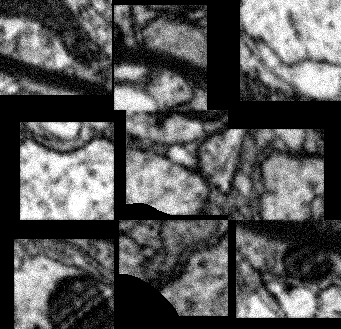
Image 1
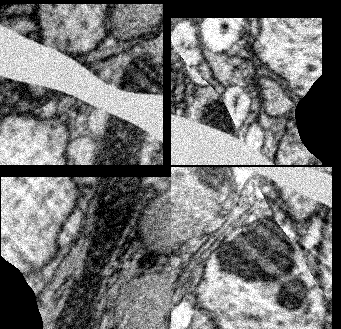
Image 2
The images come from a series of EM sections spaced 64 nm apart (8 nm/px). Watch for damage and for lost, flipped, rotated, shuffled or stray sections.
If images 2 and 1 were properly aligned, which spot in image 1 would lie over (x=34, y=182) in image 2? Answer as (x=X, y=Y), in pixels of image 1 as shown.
(x=308, y=14)

